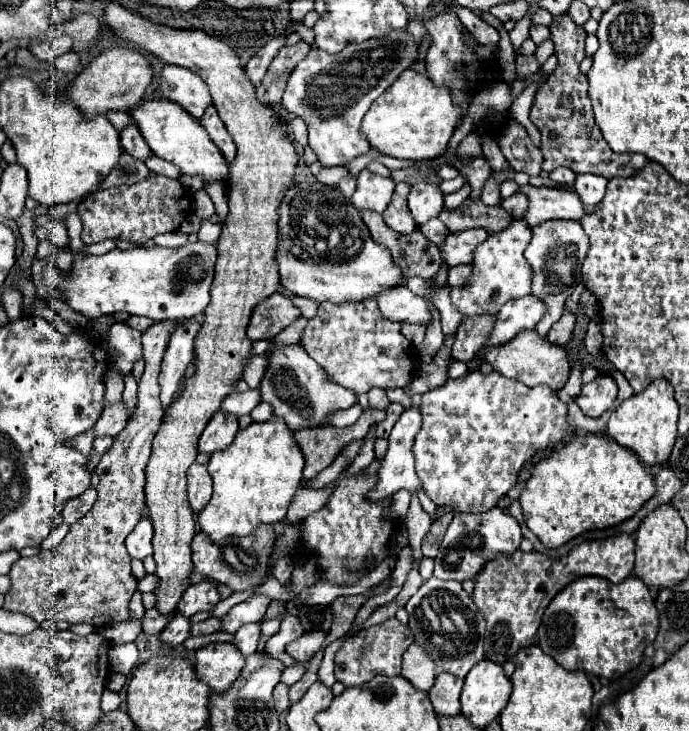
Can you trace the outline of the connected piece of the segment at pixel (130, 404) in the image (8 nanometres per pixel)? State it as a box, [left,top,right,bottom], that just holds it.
[122,374,138,416]

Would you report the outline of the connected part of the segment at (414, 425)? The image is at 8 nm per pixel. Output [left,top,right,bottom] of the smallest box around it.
[367,406,421,502]

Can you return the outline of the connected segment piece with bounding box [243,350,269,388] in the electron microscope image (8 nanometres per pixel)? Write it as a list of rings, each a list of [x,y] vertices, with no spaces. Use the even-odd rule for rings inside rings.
[[[269,350],[265,354],[261,354],[261,356],[255,356],[253,362],[249,364],[249,370],[245,370],[245,378],[243,380],[249,384],[249,388],[259,388],[261,378],[265,374],[265,368],[269,366],[267,354],[269,354]]]

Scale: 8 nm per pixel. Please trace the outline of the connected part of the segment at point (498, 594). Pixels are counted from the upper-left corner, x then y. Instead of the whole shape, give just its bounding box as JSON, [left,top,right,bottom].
[473,534,635,664]

